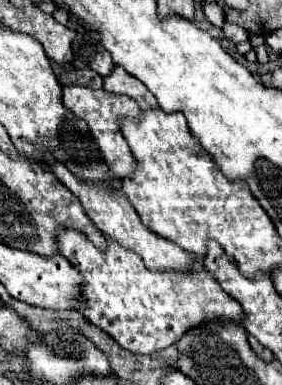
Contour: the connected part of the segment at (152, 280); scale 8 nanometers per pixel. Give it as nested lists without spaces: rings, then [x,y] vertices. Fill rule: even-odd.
[[[73,228],[57,232],[57,248],[83,276],[81,306],[77,310],[129,352],[149,354],[163,350],[201,322],[217,318],[239,322],[243,316],[239,302],[231,300],[211,272],[203,268],[201,256],[195,258],[195,264],[187,272],[155,272],[147,270],[143,258],[119,242],[107,240],[107,250],[99,250]]]

